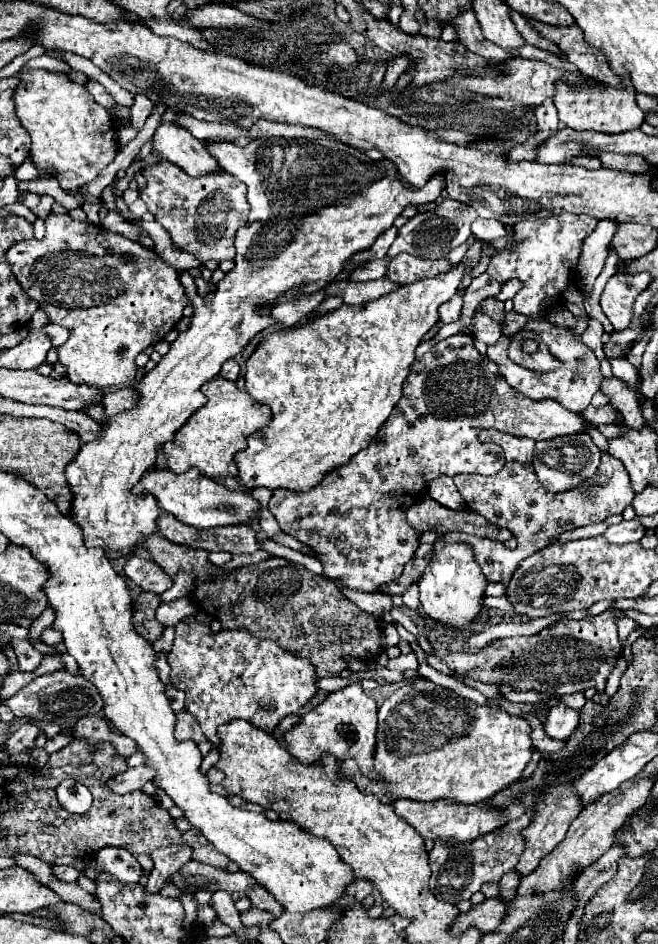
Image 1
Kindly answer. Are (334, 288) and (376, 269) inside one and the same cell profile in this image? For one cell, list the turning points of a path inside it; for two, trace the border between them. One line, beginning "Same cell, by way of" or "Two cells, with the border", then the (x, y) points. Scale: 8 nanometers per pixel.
Two cells, with the border (348, 279), (348, 282), (360, 283), (372, 280), (379, 280), (385, 277)

